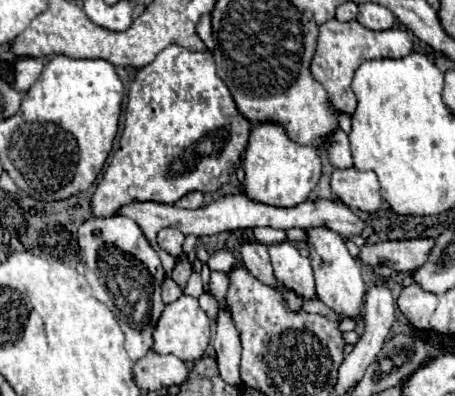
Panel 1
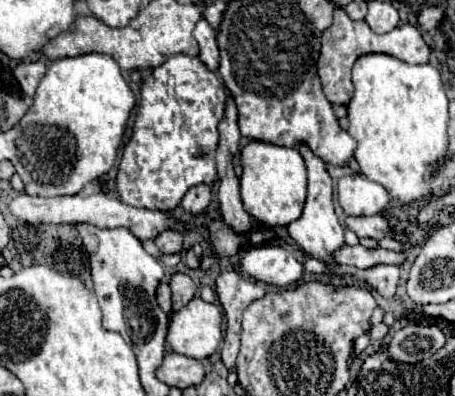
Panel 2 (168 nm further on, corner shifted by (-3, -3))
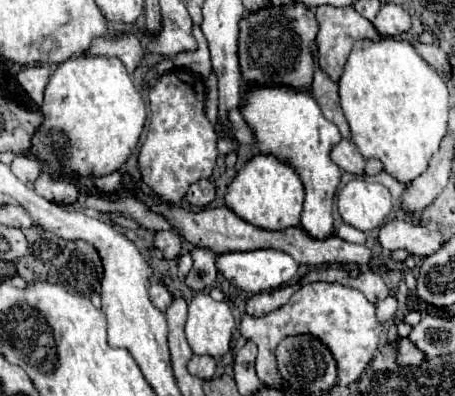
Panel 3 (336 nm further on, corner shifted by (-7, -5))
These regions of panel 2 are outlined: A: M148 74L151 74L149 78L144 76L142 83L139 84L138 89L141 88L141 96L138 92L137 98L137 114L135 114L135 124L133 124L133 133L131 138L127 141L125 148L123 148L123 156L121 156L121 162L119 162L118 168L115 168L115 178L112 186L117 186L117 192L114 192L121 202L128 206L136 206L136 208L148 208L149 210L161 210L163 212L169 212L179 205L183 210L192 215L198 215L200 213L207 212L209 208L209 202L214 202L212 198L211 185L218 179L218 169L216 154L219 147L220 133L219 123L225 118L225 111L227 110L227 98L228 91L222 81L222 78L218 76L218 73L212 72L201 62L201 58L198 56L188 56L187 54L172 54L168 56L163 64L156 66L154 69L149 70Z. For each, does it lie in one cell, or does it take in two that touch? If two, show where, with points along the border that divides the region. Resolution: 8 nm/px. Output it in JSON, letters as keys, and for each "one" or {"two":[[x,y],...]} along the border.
{"A":{"two":[[210,186],[207,183],[194,185],[182,197],[179,202],[180,204]]}}

